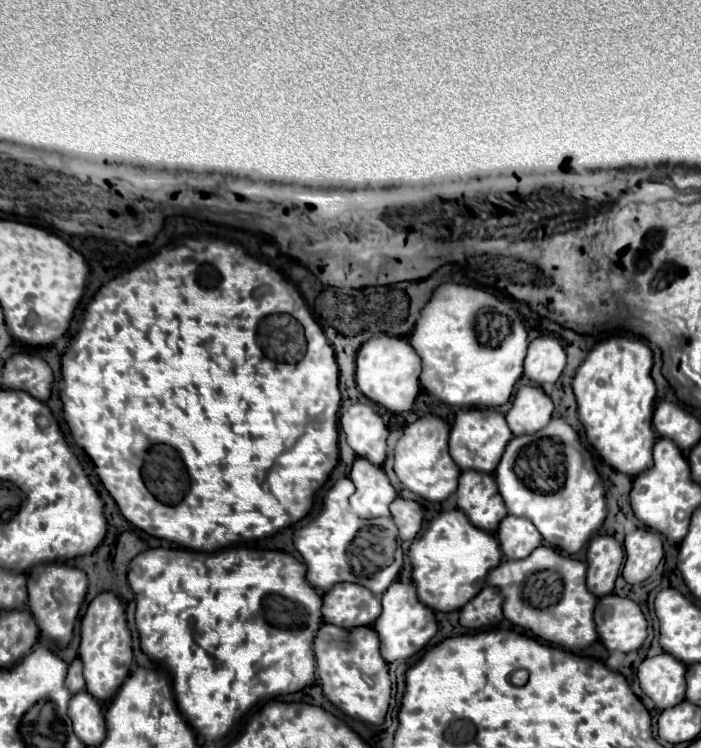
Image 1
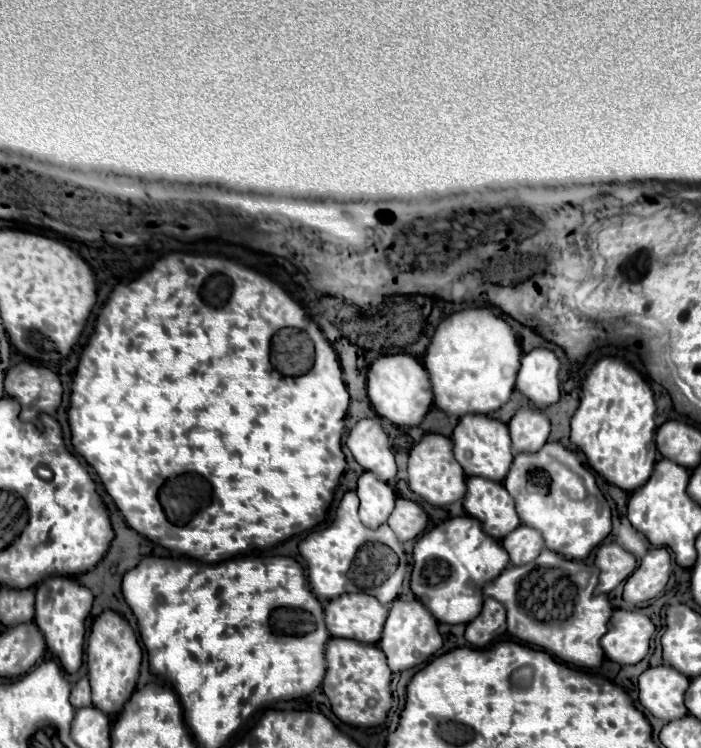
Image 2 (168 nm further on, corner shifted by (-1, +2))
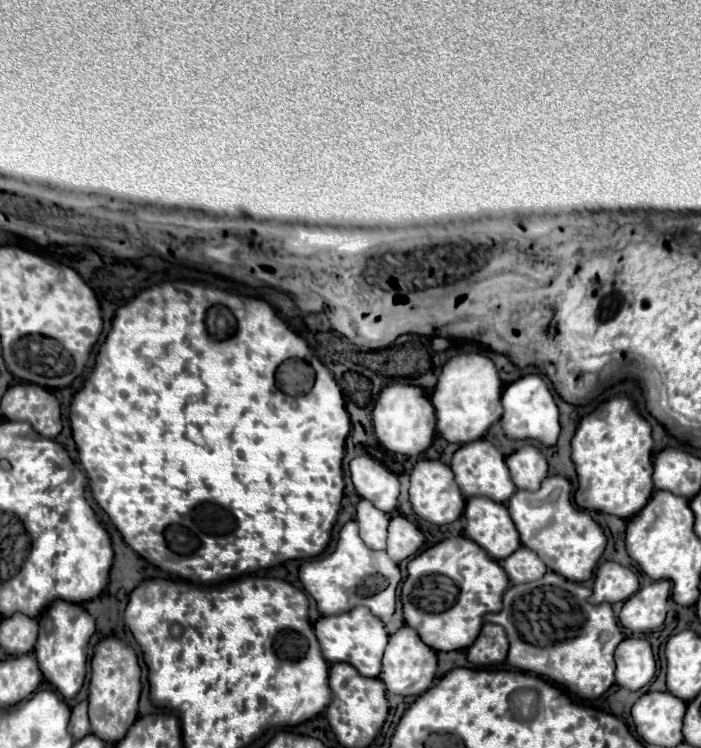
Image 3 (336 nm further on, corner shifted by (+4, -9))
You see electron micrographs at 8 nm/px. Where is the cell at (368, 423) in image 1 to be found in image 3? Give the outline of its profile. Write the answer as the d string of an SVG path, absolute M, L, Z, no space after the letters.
M359 455L349 463L351 481L357 493L385 513L391 513L397 507L399 481L371 455Z

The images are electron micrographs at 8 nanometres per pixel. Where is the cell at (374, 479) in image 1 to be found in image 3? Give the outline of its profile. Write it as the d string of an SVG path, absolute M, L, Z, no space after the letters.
M361 499L357 505L357 523L359 523L359 535L365 541L367 547L373 549L385 549L387 539L387 525L391 515L377 509L371 501Z

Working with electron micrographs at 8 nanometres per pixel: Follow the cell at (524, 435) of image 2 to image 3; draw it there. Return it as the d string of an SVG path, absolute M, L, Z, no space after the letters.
M525 443L515 453L507 457L507 467L511 471L513 483L517 489L537 489L541 479L547 475L547 461L541 449L533 443Z

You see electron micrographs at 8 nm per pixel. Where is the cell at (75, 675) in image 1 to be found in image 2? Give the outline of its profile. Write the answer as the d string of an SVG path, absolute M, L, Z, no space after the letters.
M84 676L72 690L72 696L70 696L70 704L74 704L74 708L86 708L86 706L92 706L92 700L90 700L90 684L88 684L88 678Z

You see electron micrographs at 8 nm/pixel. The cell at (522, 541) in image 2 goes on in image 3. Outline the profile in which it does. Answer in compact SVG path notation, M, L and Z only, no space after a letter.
M519 547L513 555L505 557L501 561L505 573L509 575L509 581L513 585L517 583L529 583L539 579L541 575L545 575L547 567L545 563L539 559L539 555L535 551L531 551L529 547Z

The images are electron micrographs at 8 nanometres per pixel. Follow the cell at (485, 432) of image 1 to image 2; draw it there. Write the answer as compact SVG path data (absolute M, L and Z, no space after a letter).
M482 414L462 416L460 424L454 428L452 442L454 442L454 456L464 468L466 476L482 476L494 482L502 482L506 478L506 472L510 472L514 452L510 446L510 432L506 424Z

